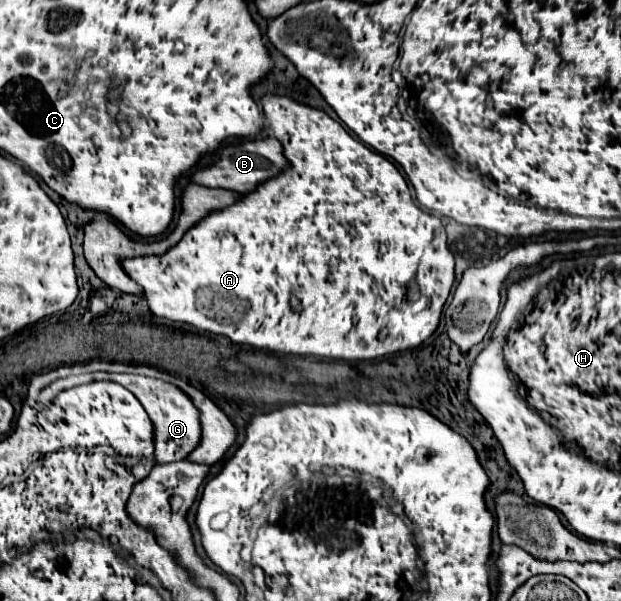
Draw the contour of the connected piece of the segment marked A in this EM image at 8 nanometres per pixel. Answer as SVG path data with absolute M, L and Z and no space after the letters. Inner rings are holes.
M274 94L262 96L262 108L264 108L264 120L266 120L264 128L268 136L274 136L282 144L282 152L290 164L284 170L284 176L276 176L266 182L260 182L256 190L240 194L240 198L232 206L210 212L206 220L192 226L182 236L182 240L170 250L166 250L162 256L140 256L140 258L122 260L120 262L122 270L134 282L138 282L138 286L142 288L142 296L154 316L166 318L172 322L192 324L201 332L228 336L234 344L248 344L248 346L272 350L272 352L286 352L286 354L298 354L298 356L314 356L321 360L346 362L375 360L383 357L384 354L394 354L400 350L420 346L424 340L428 340L436 332L440 318L442 318L444 304L454 284L454 256L448 250L448 238L446 238L446 230L440 218L430 212L424 212L422 208L414 204L404 176L388 158L380 156L378 152L372 152L368 146L352 138L324 110L296 102L286 96L274 96ZM410 280L416 280L418 290L420 290L420 298L416 302L408 302Z

